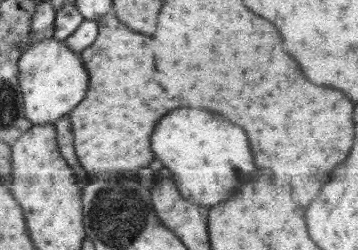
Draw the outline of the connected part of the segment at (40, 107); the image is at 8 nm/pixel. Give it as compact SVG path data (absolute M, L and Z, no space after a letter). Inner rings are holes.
M51 37L31 45L18 58L17 68L18 86L23 93L23 111L34 125L54 123L69 114L85 98L89 73L80 55L69 49L65 41Z

